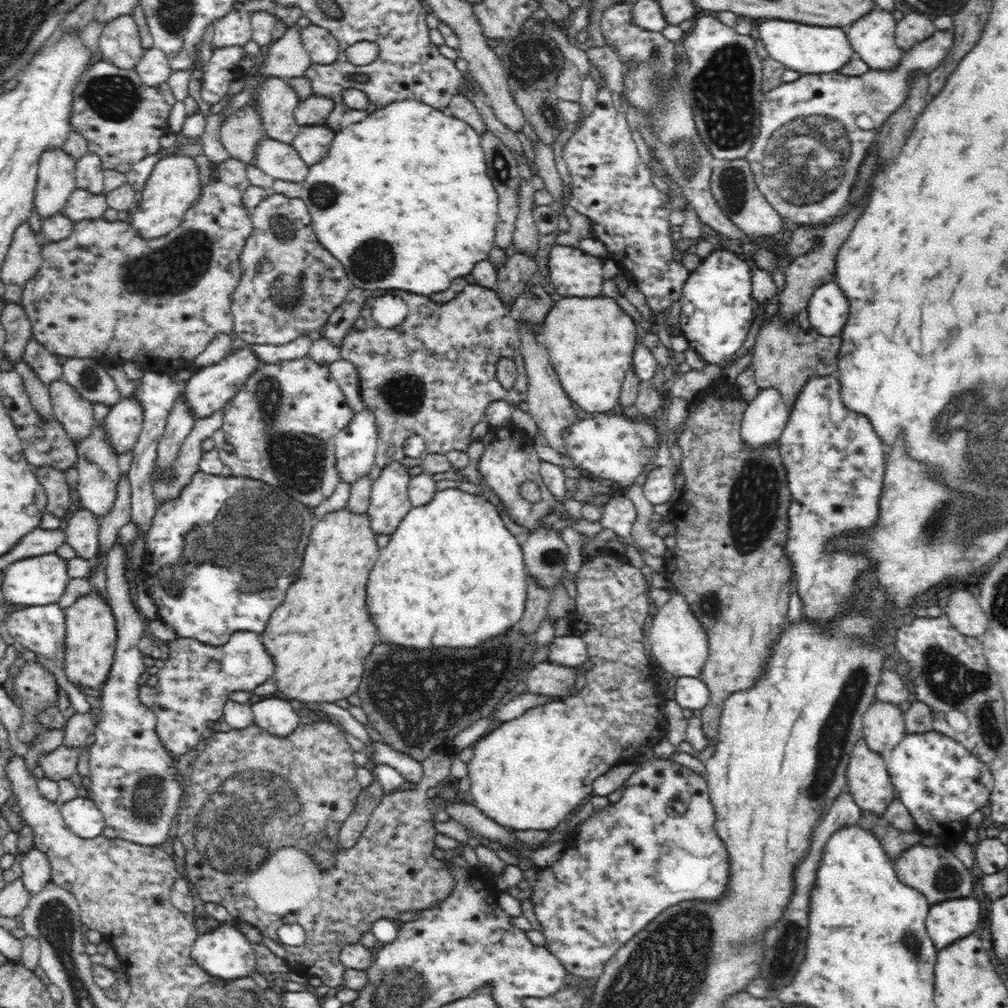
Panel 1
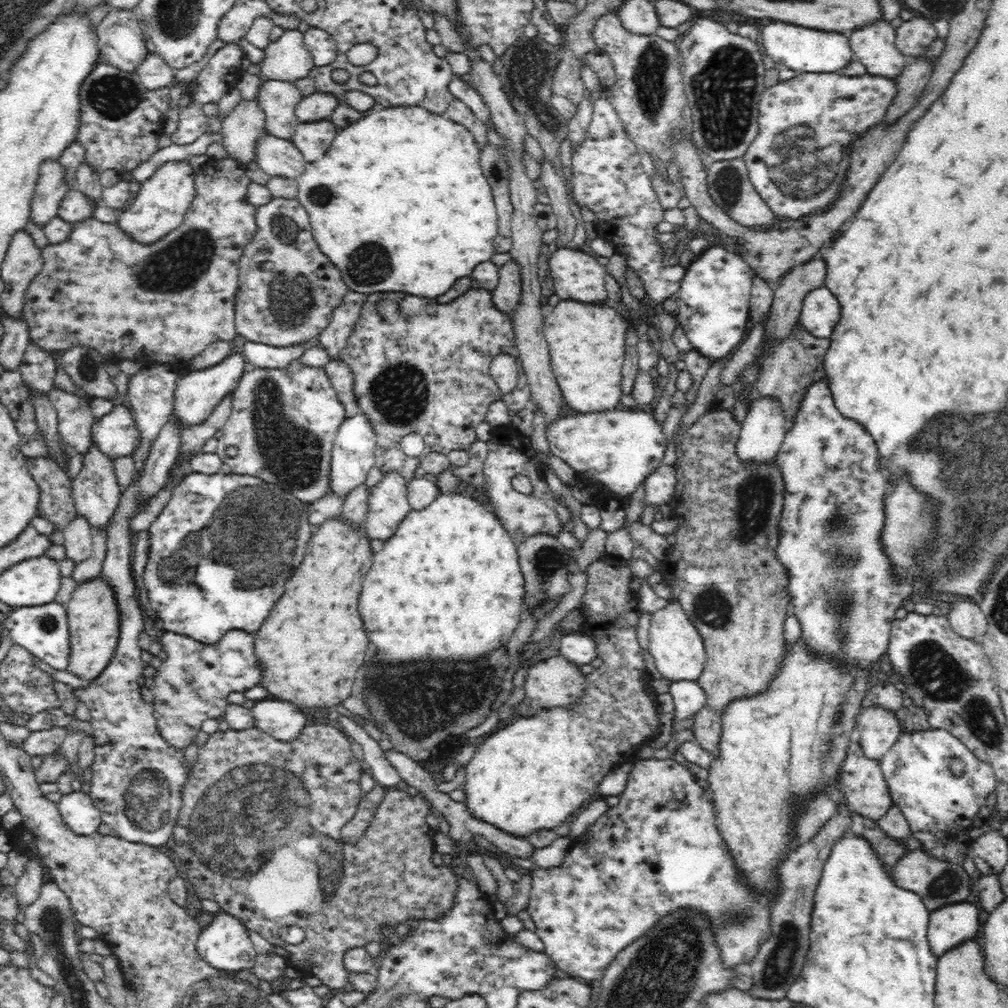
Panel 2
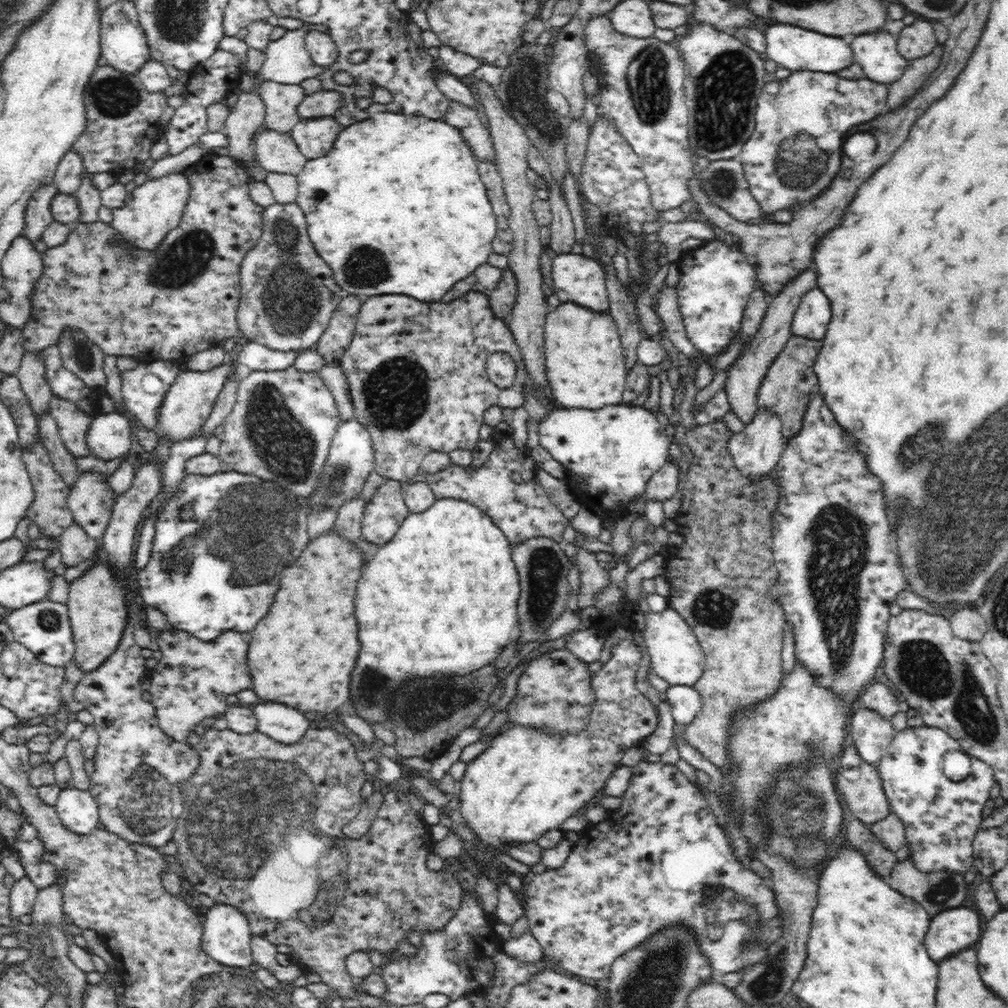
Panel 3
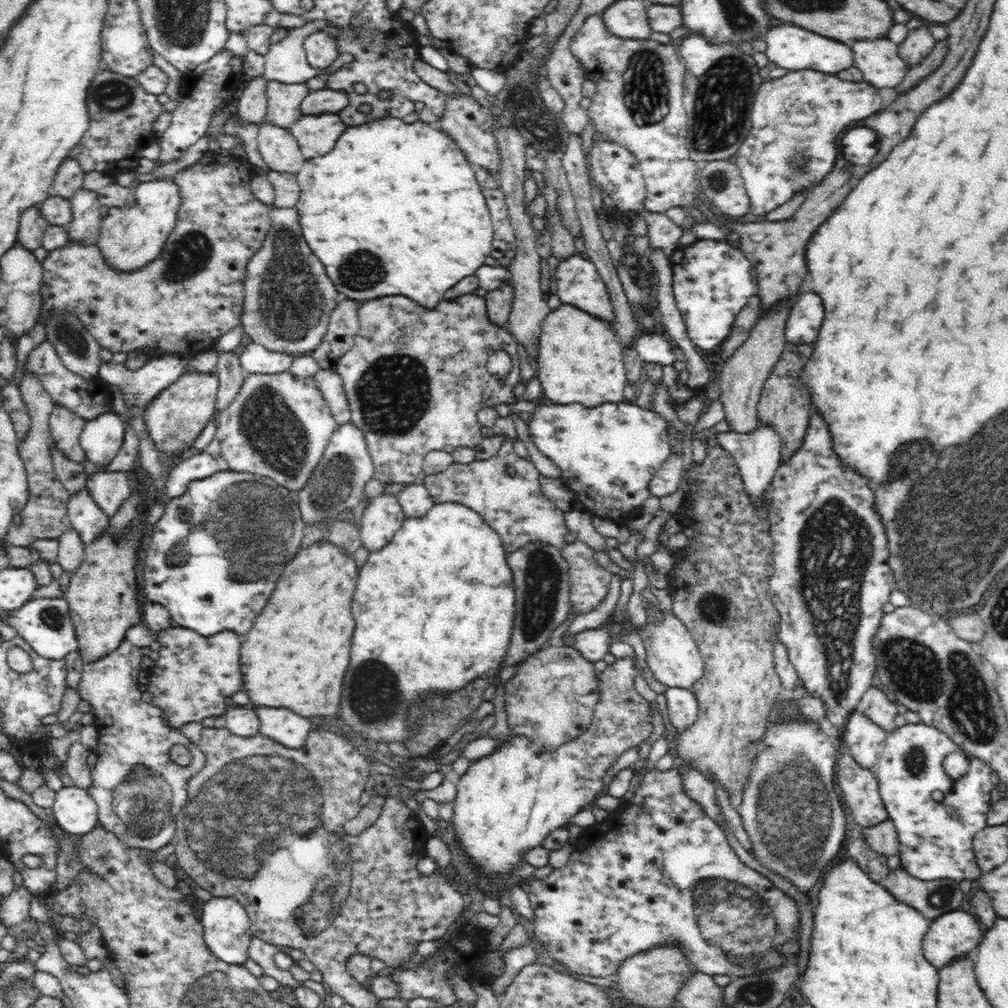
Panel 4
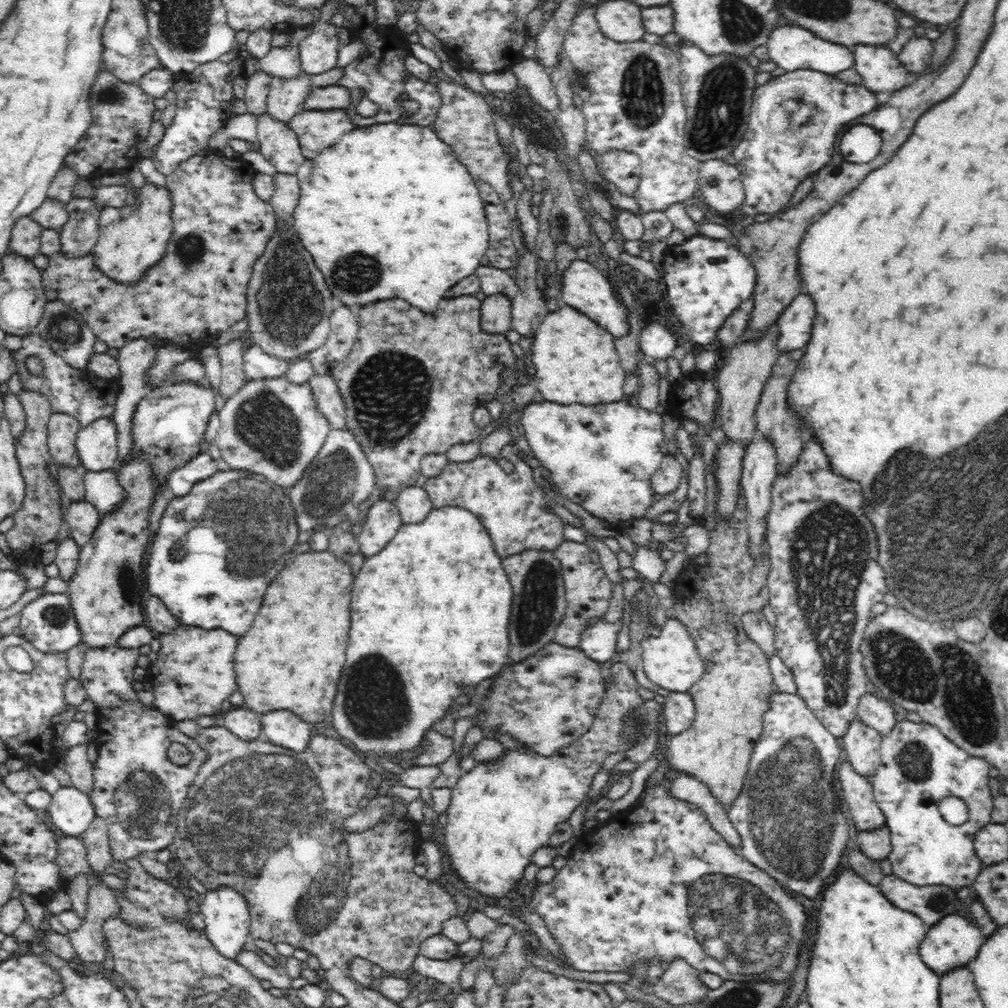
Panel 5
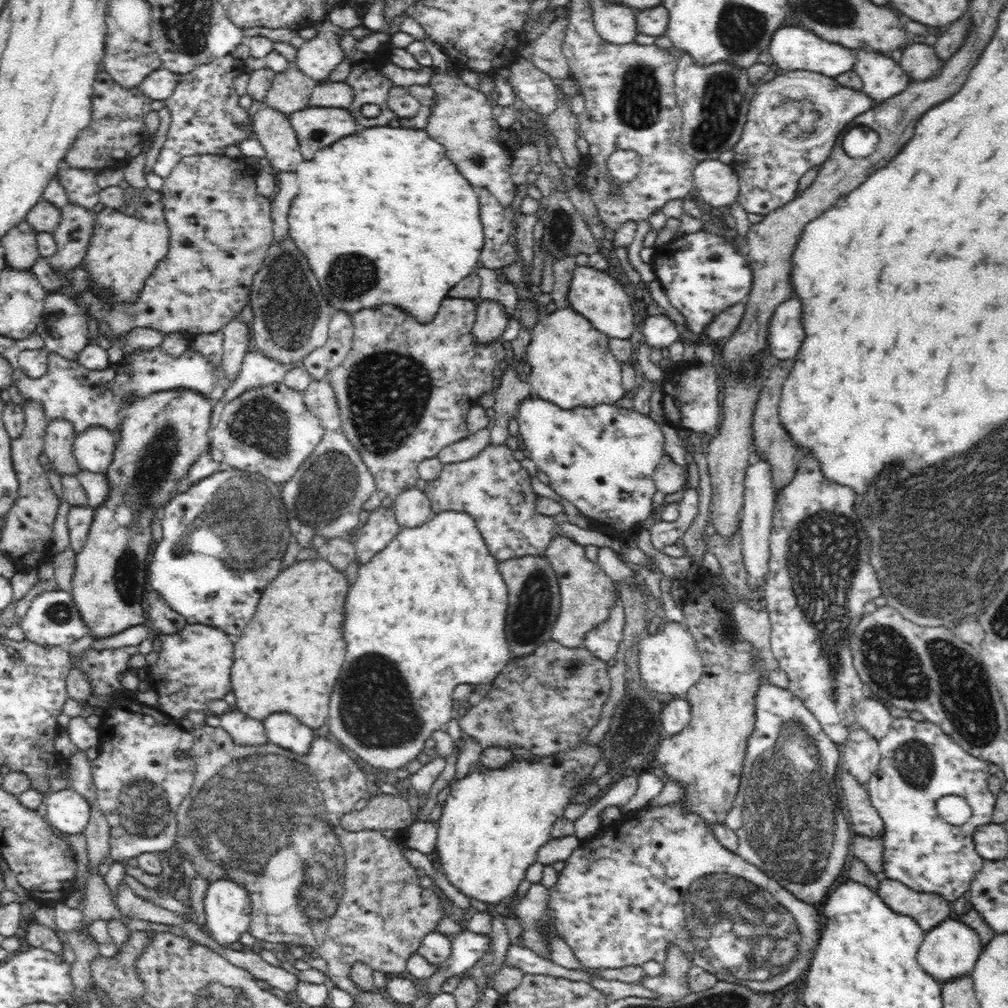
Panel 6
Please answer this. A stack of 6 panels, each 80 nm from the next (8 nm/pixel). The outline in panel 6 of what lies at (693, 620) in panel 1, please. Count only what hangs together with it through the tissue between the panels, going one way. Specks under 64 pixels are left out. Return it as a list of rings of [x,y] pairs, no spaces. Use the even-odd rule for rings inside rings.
[[[669,621],[662,625],[655,635],[643,636],[636,650],[643,686],[648,686],[652,692],[657,692],[659,695],[673,694],[683,697],[702,676],[703,660],[697,644],[691,632],[682,623]]]

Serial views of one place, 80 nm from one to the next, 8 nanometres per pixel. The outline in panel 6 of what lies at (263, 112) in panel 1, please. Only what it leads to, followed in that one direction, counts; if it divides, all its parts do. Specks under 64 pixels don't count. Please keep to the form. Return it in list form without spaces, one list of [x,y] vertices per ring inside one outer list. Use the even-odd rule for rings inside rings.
[[[296,65],[288,67],[284,72],[275,73],[264,98],[264,105],[289,118],[293,112],[310,107],[310,94],[317,84],[317,81],[304,74]]]

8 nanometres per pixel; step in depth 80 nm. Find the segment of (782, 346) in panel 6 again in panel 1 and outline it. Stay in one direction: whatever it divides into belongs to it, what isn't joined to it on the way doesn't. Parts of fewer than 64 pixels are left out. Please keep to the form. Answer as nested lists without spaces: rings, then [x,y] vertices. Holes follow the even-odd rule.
[[[834,283],[821,284],[808,301],[809,323],[822,336],[833,337],[840,334],[850,314],[850,302],[844,300],[844,293]]]

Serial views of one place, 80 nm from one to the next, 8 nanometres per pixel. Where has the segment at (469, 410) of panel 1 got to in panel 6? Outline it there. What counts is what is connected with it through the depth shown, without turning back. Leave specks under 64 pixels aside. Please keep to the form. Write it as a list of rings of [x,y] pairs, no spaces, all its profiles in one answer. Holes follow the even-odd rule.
[[[447,296],[441,302],[436,317],[429,324],[422,324],[416,321],[412,315],[400,311],[396,304],[381,304],[380,307],[374,309],[364,308],[351,316],[352,323],[354,323],[354,336],[351,342],[351,349],[348,351],[346,358],[336,368],[329,370],[326,381],[334,390],[334,394],[337,398],[341,420],[340,431],[351,442],[353,448],[359,452],[361,459],[376,481],[376,490],[370,498],[364,502],[364,510],[373,511],[374,509],[382,507],[391,508],[395,502],[395,498],[400,492],[404,492],[404,489],[415,487],[416,481],[419,479],[419,472],[417,469],[419,462],[422,462],[425,458],[436,457],[444,446],[452,446],[456,441],[470,436],[466,424],[466,415],[472,407],[479,404],[479,399],[482,394],[494,390],[493,386],[496,385],[499,377],[498,362],[506,358],[506,349],[502,346],[502,340],[494,340],[494,342],[488,342],[488,344],[476,344],[475,340],[473,340],[471,330],[474,326],[474,322],[476,322],[476,310],[477,306],[472,299],[450,298]]]

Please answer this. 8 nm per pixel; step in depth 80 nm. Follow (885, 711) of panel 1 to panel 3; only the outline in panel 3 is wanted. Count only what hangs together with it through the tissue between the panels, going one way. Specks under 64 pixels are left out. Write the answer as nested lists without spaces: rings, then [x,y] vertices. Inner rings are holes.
[[[855,709],[850,716],[849,740],[864,762],[876,764],[896,736],[892,723],[870,709]]]

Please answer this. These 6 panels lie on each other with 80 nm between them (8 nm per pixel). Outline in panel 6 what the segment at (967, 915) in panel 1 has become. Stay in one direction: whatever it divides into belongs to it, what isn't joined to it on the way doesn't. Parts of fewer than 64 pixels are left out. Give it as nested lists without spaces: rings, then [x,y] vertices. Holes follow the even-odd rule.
[[[953,915],[925,934],[917,952],[917,961],[924,972],[942,984],[971,975],[982,950],[978,933]]]

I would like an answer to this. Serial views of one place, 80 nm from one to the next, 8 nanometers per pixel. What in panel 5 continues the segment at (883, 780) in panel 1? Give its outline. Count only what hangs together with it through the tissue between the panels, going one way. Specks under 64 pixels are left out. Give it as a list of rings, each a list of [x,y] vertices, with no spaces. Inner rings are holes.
[[[850,763],[842,764],[837,775],[844,794],[842,804],[847,805],[857,830],[864,832],[884,826],[885,816],[874,801],[870,778],[860,776]]]

